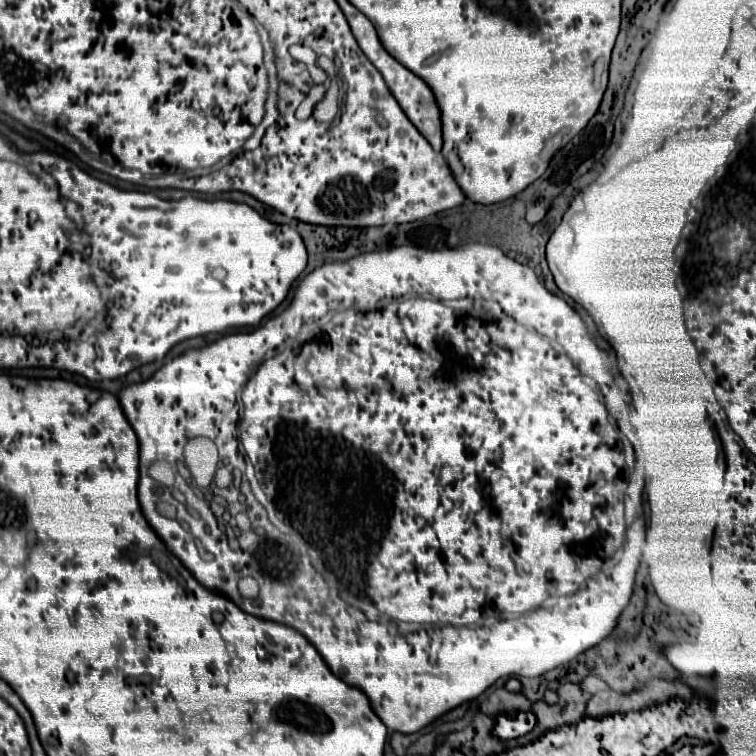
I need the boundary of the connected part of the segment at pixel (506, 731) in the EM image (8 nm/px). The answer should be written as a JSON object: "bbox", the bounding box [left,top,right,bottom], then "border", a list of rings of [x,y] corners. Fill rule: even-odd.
{"bbox":[496,712,536,738],"border":[[[516,712],[514,716],[500,714],[496,718],[496,736],[498,738],[518,738],[528,734],[536,724],[536,716],[532,712]]]}

